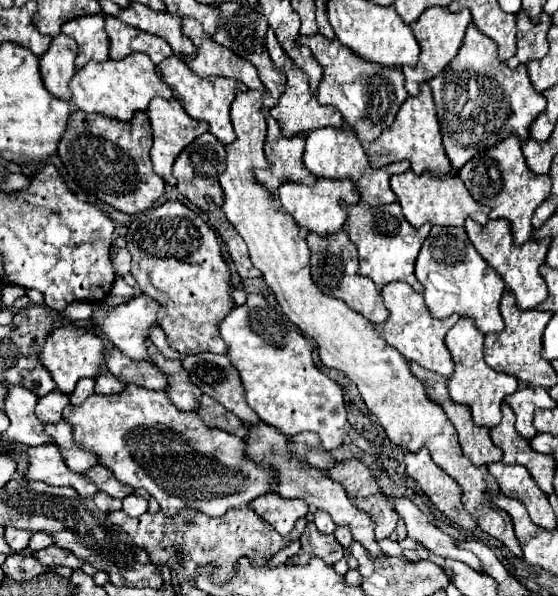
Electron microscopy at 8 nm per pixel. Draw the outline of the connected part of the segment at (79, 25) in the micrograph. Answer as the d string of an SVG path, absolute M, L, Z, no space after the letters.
M78 17L62 25L62 33L78 43L76 69L82 69L88 61L108 61L110 41L104 29L104 17Z

